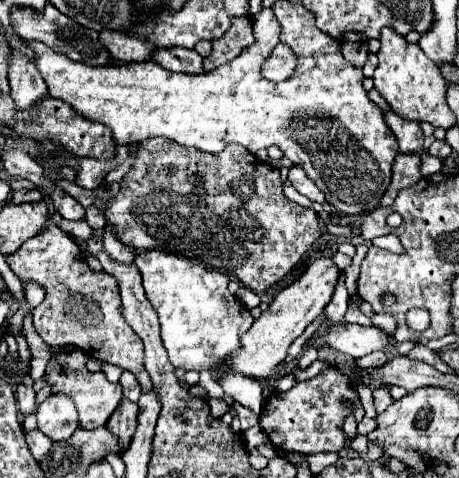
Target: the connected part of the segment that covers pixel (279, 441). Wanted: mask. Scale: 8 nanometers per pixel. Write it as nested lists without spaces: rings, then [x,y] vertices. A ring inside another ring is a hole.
[[[329,368],[311,380],[297,382],[289,392],[271,394],[263,404],[259,424],[275,448],[283,452],[317,454],[339,452],[347,446],[349,438],[343,432],[343,422],[347,416],[361,422],[365,410],[349,380],[337,368]],[[345,402],[351,402],[351,406],[345,406]]]

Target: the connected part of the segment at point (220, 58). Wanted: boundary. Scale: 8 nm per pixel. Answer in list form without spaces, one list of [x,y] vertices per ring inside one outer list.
[[[247,16],[235,18],[229,32],[213,42],[213,52],[203,60],[205,72],[215,70],[217,66],[223,66],[237,58],[245,46],[251,46],[255,42],[251,32],[251,20]]]

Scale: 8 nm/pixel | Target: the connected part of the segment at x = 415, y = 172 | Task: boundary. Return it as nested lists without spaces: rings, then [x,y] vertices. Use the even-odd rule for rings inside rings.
[[[397,154],[393,162],[393,178],[391,184],[381,198],[381,206],[387,208],[399,194],[399,190],[413,186],[415,182],[421,180],[421,158],[419,154]]]

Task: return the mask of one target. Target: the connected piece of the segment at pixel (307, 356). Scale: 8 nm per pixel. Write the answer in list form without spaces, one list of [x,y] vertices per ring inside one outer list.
[[[309,348],[309,350],[305,350],[305,352],[301,354],[301,358],[297,360],[295,368],[305,370],[305,368],[307,368],[307,366],[311,366],[315,360],[317,360],[317,350],[315,350],[315,348]]]

